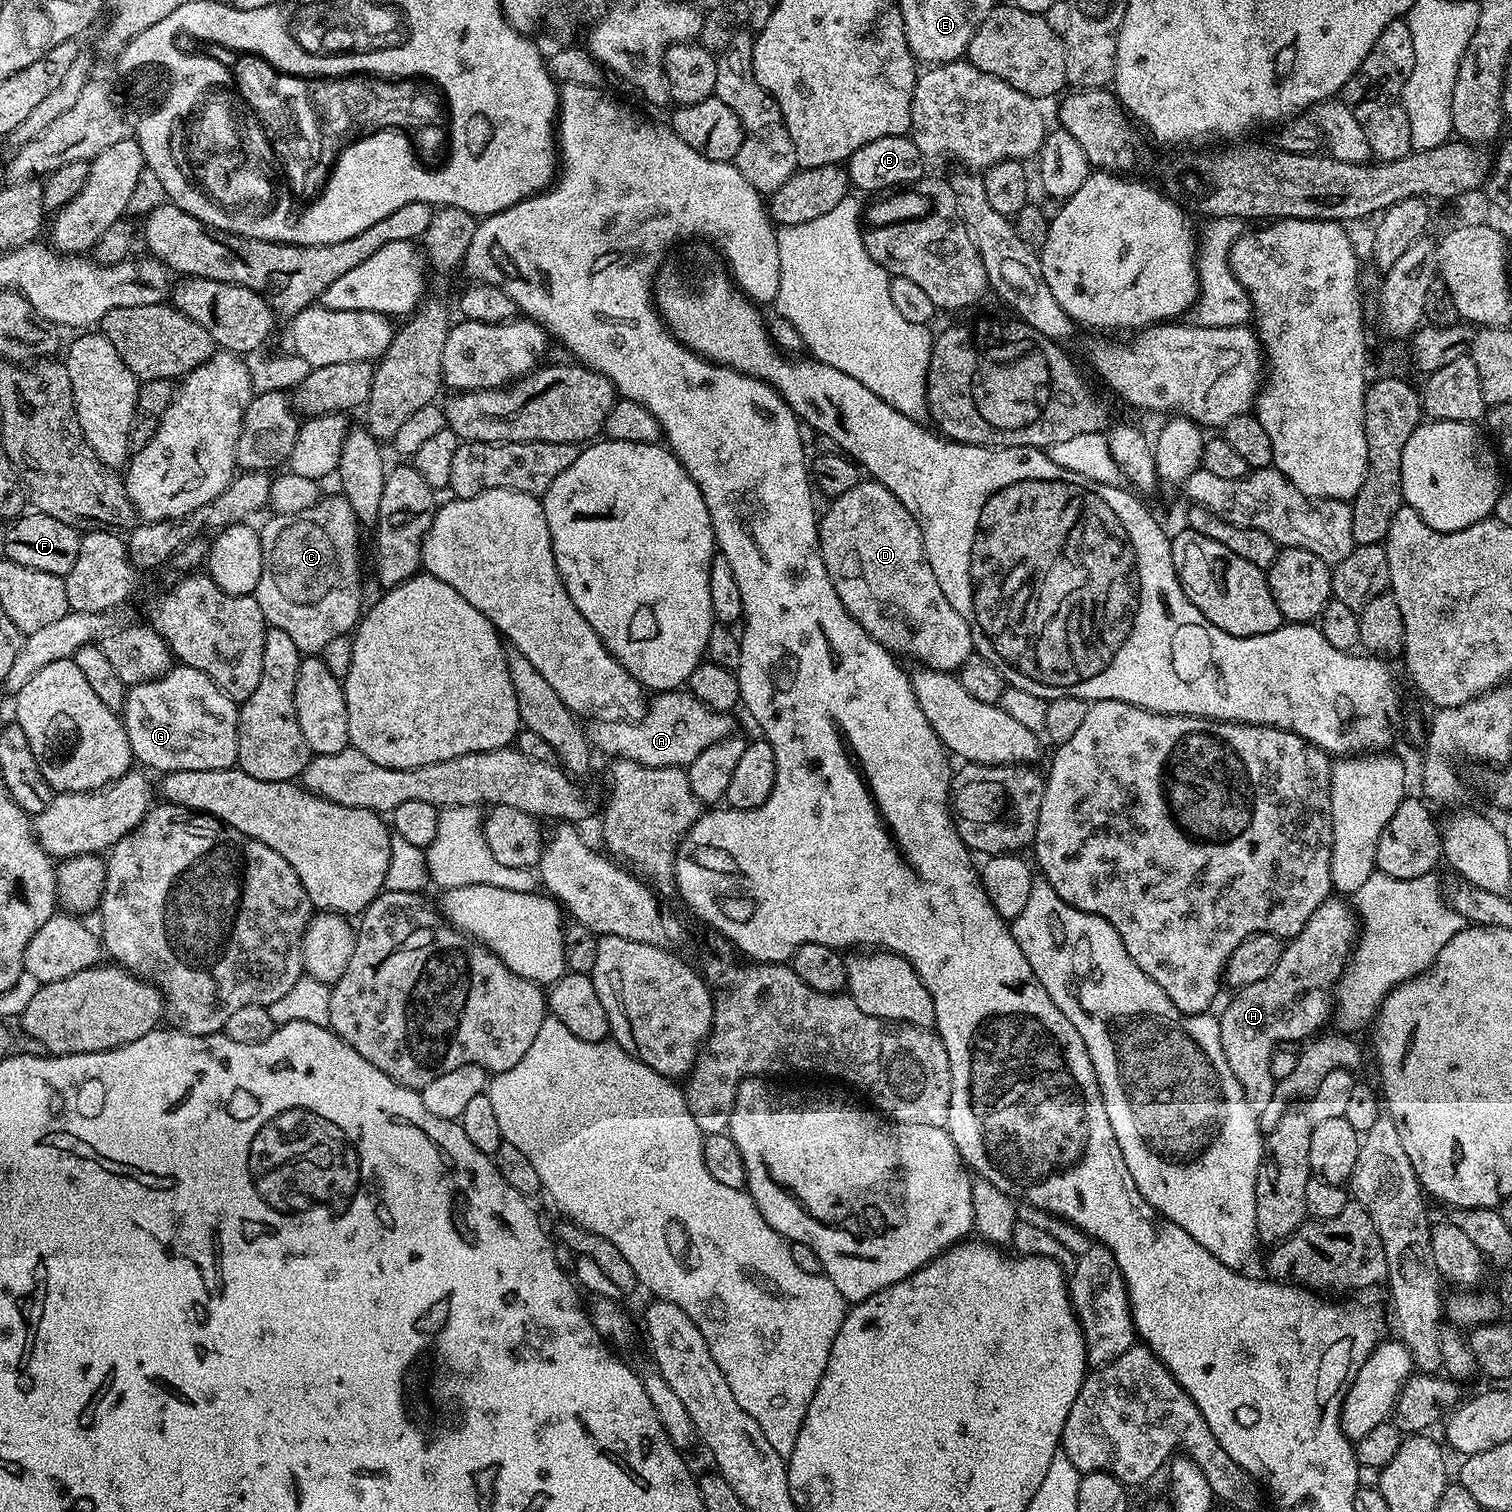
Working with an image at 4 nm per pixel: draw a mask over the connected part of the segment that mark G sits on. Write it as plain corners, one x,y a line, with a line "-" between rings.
173,666
168,669
167,674
160,676
157,680
133,684
127,689
124,702
124,711
122,713
124,729
130,738
130,750
137,761
145,764
145,769
153,768
159,774
177,772
178,770
226,770
227,768
237,767
236,755
238,754
238,722
240,721
240,709
237,701
232,700
226,693
215,684
209,676
202,674
202,670
185,668
183,666

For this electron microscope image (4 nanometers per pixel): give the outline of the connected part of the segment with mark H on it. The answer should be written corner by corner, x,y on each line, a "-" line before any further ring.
1329,895
1327,900
1322,902
1322,906
1318,906
1318,910
1314,910
1314,914
1310,914
1310,922
1306,922
1306,926
1302,926
1302,930
1296,936
1291,937
1287,941
1282,958
1278,958
1278,966
1274,966
1274,970
1270,970
1270,974
1266,974
1266,978
1262,978
1262,982
1254,982
1254,986
1246,986
1239,989
1235,993
1236,996
1224,1008
1224,1013
1219,1013
1220,1033
1222,1034
1222,1050
1226,1050
1226,1062
1230,1062
1230,1070
1234,1070
1234,1078
1238,1078
1238,1082
1242,1086
1244,1096
1253,1106
1263,1106
1270,1102
1272,1092
1275,1090
1277,1081
1273,1079
1271,1074
1271,1056
1281,1046
1295,1045
1295,1040
1307,1041
1309,1038
1315,1037
1321,1031
1323,1026
1334,1012
1334,986
1340,983
1340,975
1344,973
1346,965
1349,963
1350,957
1354,951
1354,945
1358,939
1358,917
1349,901
1341,898
1339,895

